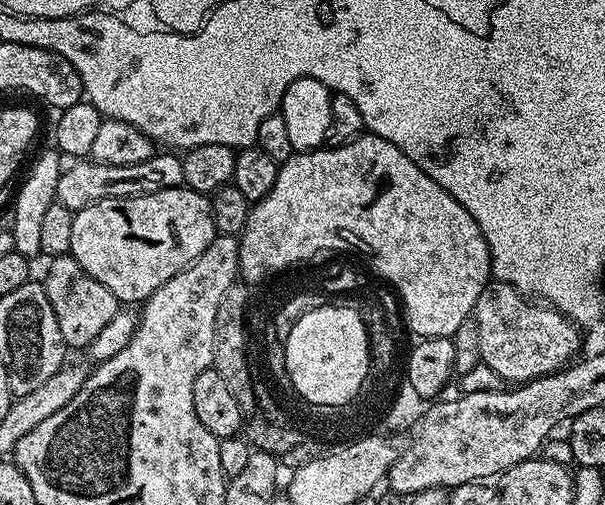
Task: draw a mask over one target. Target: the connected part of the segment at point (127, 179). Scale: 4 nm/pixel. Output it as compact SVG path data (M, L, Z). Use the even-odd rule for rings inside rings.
M157 153L151 159L134 165L102 165L91 157L81 158L63 168L58 177L56 202L66 205L73 213L86 209L103 199L125 199L128 195L158 193L162 189L179 187L183 184L181 156L176 153Z

